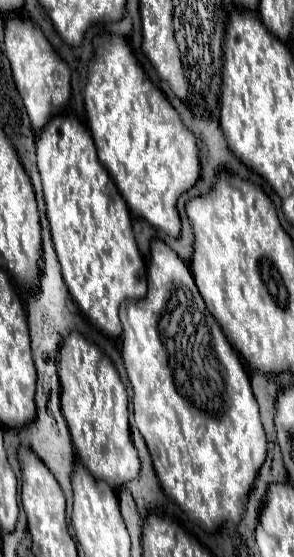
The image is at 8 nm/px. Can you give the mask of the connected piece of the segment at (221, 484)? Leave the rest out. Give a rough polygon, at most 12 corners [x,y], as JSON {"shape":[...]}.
{"shape":[[188,266],[120,308],[134,422],[194,524],[242,520],[266,434]]}

